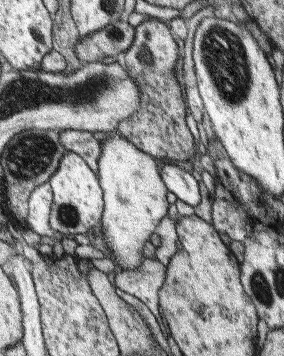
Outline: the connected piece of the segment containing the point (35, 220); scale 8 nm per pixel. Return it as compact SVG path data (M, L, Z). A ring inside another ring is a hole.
M49 181L32 190L29 200L28 227L37 234L46 235L51 243L52 255L61 257L65 255L60 240L54 238L56 230L50 223L54 203L54 193Z

